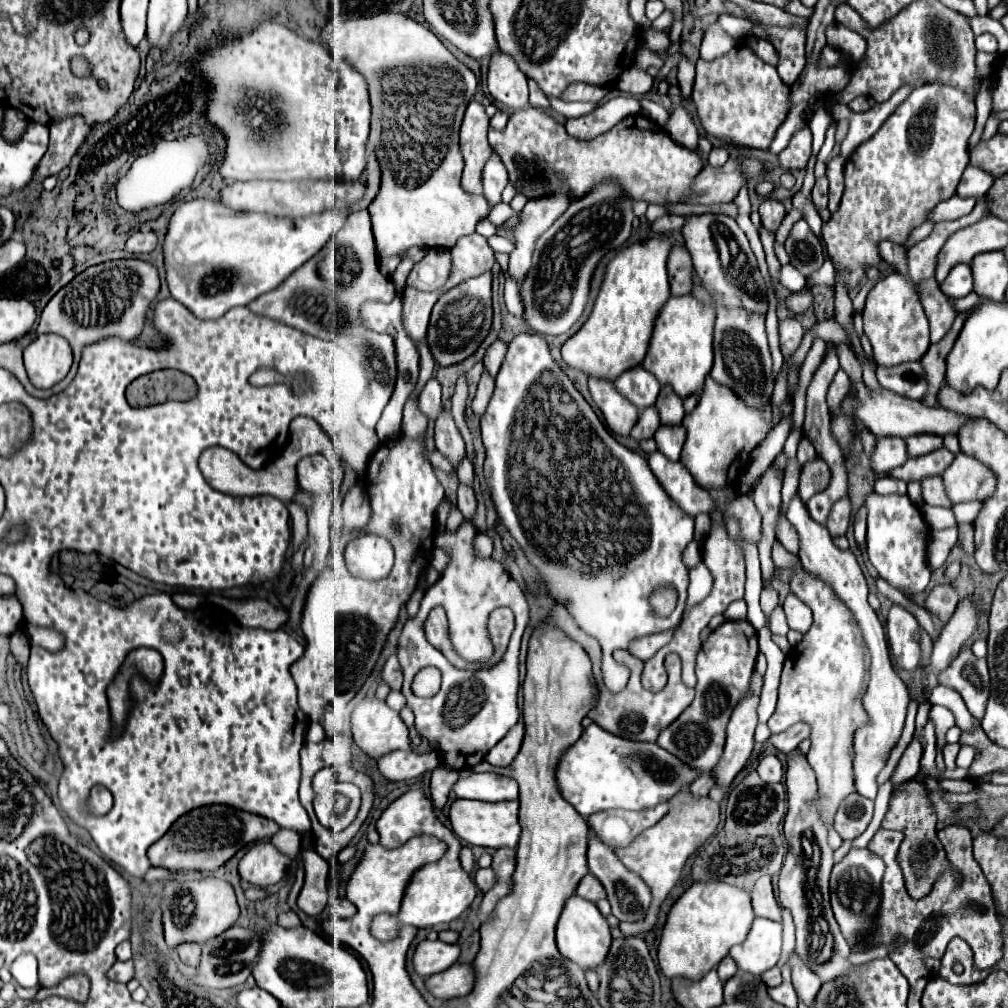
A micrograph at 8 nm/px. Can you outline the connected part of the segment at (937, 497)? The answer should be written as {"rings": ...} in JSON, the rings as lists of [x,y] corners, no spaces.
{"rings":[[[933,476],[933,478],[923,480],[923,500],[931,506],[945,506],[945,508],[953,506],[945,488],[943,488],[941,476]]]}

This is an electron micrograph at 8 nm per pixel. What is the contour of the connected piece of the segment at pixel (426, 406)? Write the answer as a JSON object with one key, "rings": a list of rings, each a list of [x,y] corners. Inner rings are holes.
{"rings":[[[431,378],[427,382],[427,386],[423,388],[423,398],[421,398],[421,412],[427,418],[437,418],[437,414],[441,414],[443,404],[441,404],[441,386],[435,378]]]}

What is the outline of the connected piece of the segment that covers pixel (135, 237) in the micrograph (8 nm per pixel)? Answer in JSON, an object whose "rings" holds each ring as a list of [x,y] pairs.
{"rings":[[[137,230],[129,236],[125,250],[131,254],[145,254],[145,252],[151,252],[155,246],[157,246],[157,236],[151,230],[147,230],[147,232]]]}

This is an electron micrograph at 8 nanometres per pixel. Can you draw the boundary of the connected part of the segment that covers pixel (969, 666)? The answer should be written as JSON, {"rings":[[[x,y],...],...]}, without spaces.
{"rings":[[[963,648],[949,668],[937,674],[937,680],[943,686],[955,688],[963,696],[969,712],[977,720],[983,720],[989,698],[989,670],[985,660],[975,658],[969,648]]]}

